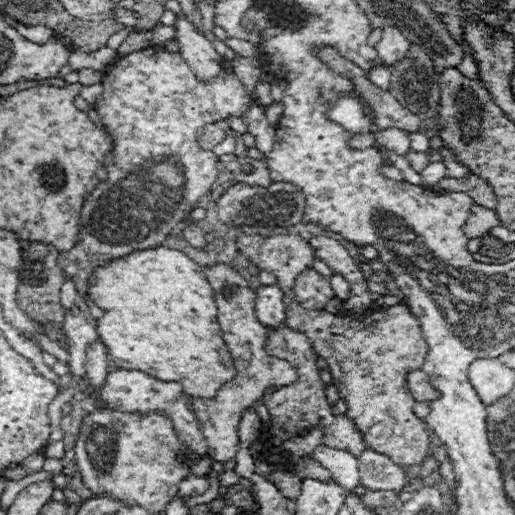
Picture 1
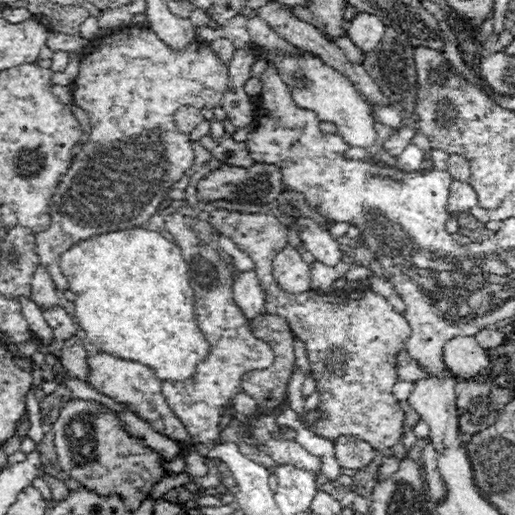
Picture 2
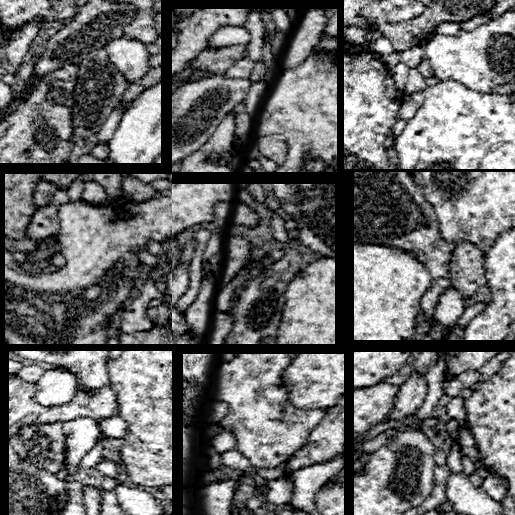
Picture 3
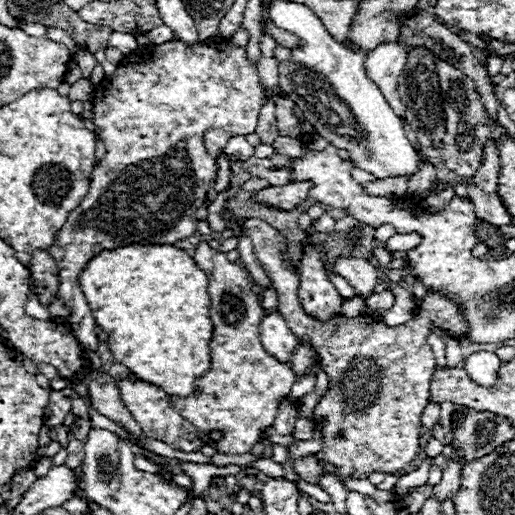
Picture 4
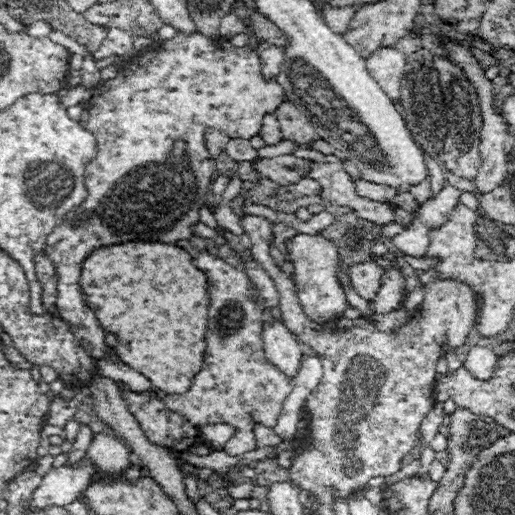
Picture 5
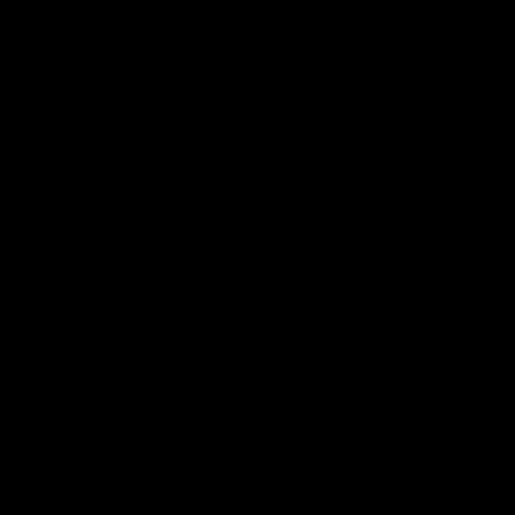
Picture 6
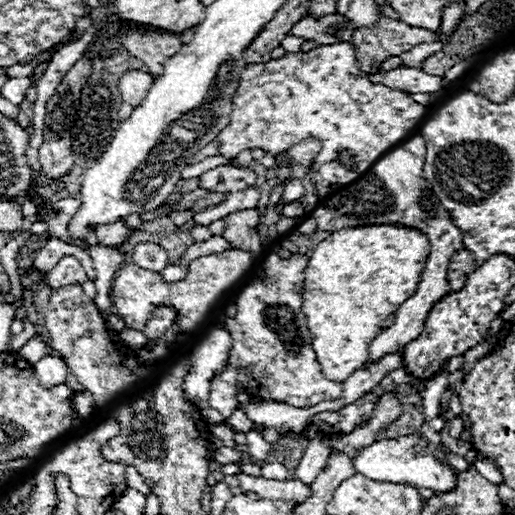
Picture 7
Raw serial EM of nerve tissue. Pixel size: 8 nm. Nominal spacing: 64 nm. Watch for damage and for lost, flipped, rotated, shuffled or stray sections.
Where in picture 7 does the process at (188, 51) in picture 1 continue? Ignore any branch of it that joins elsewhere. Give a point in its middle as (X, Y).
(356, 4)

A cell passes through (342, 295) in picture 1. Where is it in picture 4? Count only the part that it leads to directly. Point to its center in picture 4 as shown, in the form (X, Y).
(355, 308)

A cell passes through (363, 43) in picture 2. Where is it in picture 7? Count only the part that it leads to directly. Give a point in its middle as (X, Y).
(133, 86)

